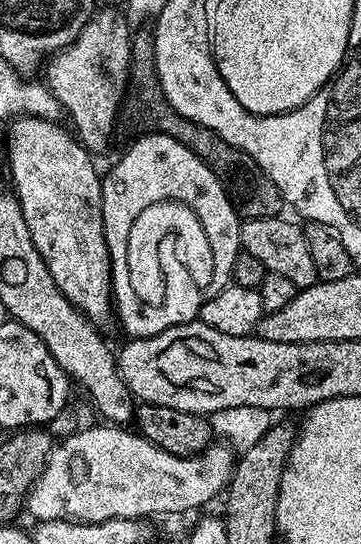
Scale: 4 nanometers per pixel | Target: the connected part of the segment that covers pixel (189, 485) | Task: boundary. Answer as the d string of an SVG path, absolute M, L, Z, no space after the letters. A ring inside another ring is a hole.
M100 422L97 428L81 427L53 447L44 469L28 491L26 512L36 522L69 520L80 524L106 522L108 519L138 520L164 516L167 512L192 512L227 489L233 467L234 452L227 443L212 442L199 455L175 456L127 427Z

